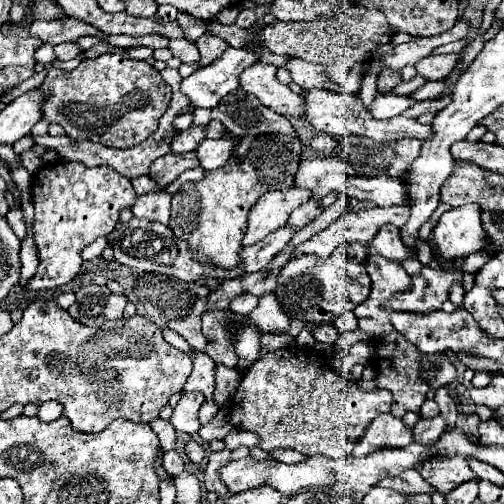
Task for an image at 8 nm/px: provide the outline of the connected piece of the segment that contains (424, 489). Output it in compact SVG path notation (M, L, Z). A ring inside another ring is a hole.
M416 469L400 473L400 477L394 477L392 481L380 481L380 487L388 487L398 493L428 493L428 495L436 493L436 489L432 485L428 485L420 477L420 473L416 473Z

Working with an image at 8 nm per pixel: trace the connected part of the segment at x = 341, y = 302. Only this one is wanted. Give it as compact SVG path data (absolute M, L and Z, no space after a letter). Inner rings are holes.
M348 243L340 245L332 257L298 257L288 263L278 277L276 297L282 303L282 309L294 317L300 317L306 323L332 323L344 311L354 309L370 293L370 277L366 273L366 253L368 245Z

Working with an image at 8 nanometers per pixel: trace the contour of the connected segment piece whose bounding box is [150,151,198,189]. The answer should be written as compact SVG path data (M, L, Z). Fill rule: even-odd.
M168 153L160 159L156 159L150 167L150 177L156 181L158 189L164 189L166 185L170 185L182 171L196 167L196 153Z

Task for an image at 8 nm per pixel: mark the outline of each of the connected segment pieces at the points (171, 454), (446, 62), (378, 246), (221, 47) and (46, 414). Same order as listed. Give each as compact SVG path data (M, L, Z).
M168 451L168 453L164 453L164 469L166 469L172 477L176 477L176 475L180 475L180 473L184 471L184 459L180 457L178 451Z
M430 55L416 63L416 71L428 81L442 81L456 67L458 55Z
M384 225L376 233L376 237L370 243L370 247L374 247L382 257L392 259L392 261L412 259L416 255L416 249L404 249L404 243L400 241L398 227L394 227L394 225Z
M206 31L198 41L196 41L196 47L200 51L200 65L208 65L210 61L214 61L216 57L220 57L220 53L224 53L228 49L228 43L218 37L218 35L212 35L210 31Z
M50 401L50 403L44 403L38 411L38 417L42 421L52 421L52 419L58 419L62 415L62 405L58 401Z

